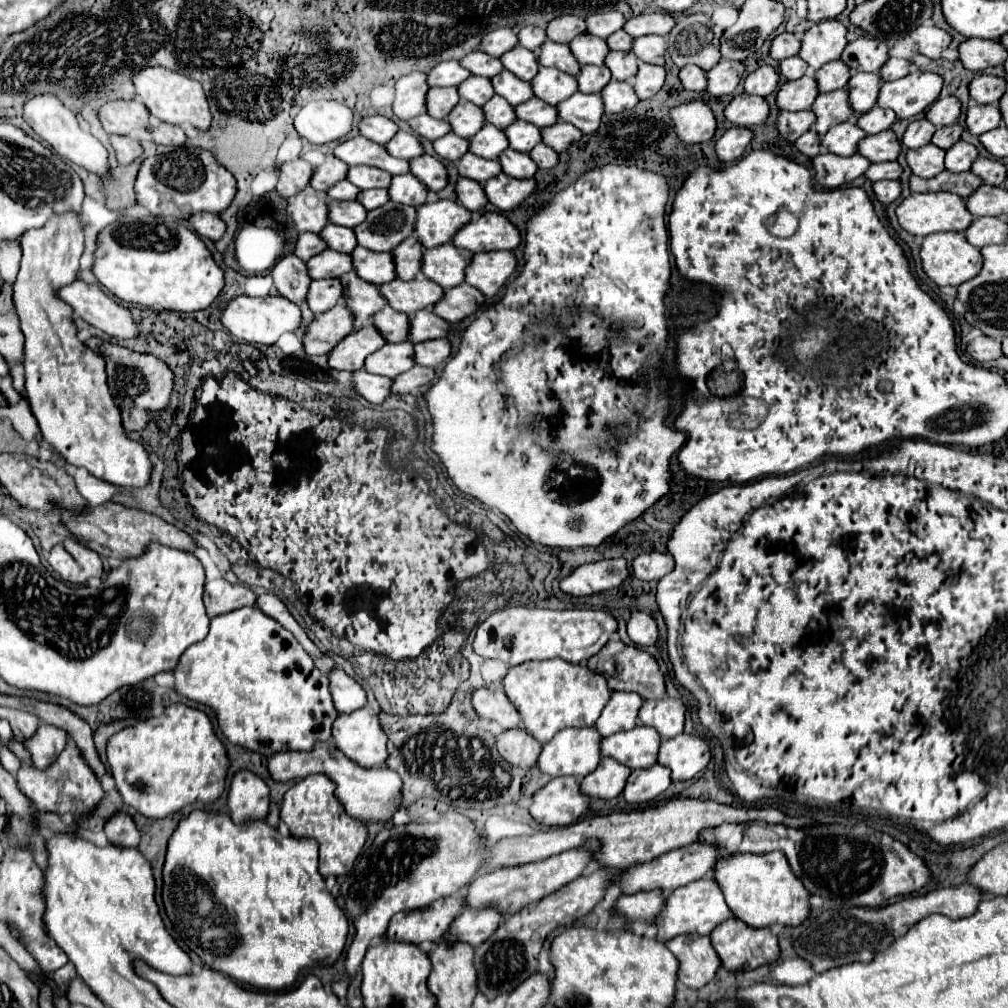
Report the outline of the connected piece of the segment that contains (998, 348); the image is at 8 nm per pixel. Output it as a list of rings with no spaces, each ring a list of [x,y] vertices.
[[[982,334],[968,344],[968,354],[978,362],[988,362],[988,360],[1002,356],[1002,344],[994,338],[988,338],[986,334]]]

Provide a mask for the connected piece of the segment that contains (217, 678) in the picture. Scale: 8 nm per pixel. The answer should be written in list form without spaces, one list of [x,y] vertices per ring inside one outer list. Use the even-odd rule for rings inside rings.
[[[242,608],[230,614],[222,614],[210,620],[210,632],[202,642],[192,644],[180,658],[174,670],[176,692],[208,704],[220,722],[220,730],[232,744],[240,744],[264,756],[278,752],[310,752],[316,742],[332,740],[332,724],[338,712],[332,704],[330,682],[324,676],[310,654],[302,650],[298,640],[284,630],[274,618],[262,614],[258,608]]]

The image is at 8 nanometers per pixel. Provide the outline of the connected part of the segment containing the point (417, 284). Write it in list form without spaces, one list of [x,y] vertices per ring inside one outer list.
[[[418,276],[410,282],[396,278],[394,282],[382,284],[380,290],[394,310],[404,312],[408,316],[416,314],[422,308],[432,308],[434,302],[438,302],[438,298],[442,298],[444,292],[442,286],[430,282],[426,276]]]

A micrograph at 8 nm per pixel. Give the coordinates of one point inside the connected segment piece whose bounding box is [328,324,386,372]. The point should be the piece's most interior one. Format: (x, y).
(350, 354)

